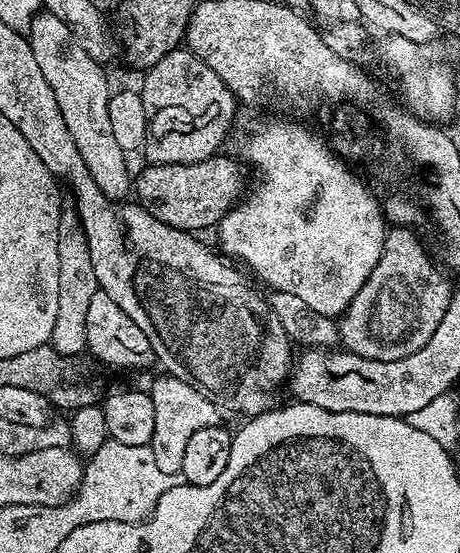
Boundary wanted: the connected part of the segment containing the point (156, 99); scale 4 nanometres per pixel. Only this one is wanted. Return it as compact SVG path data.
M179 46L164 54L160 62L145 69L143 76L146 77L142 80L142 86L140 85L140 93L147 114L149 140L144 148L144 155L147 156L145 159L151 164L195 164L215 155L230 132L230 123L234 120L234 104L236 105L234 92L224 86L220 74L213 72L207 61Z

